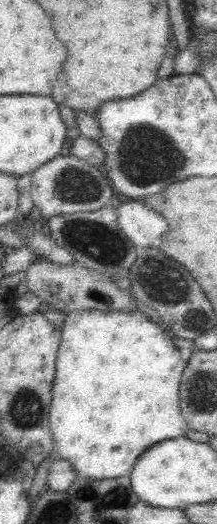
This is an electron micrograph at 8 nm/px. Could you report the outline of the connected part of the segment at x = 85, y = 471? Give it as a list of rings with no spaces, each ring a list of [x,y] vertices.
[[[139,309],[71,311],[64,314],[62,320],[62,327],[59,328],[61,331],[61,342],[56,356],[55,382],[53,382],[53,406],[50,408],[48,427],[54,440],[54,450],[57,458],[71,461],[71,465],[75,467],[76,476],[83,475],[83,477],[90,479],[103,480],[103,478],[117,478],[128,475],[131,468],[133,468],[132,464],[147,447],[167,439],[186,436],[189,428],[183,415],[180,413],[179,399],[179,387],[186,362],[183,360],[183,356],[181,356],[179,346],[175,345],[167,330],[163,329],[151,317],[139,311]]]

